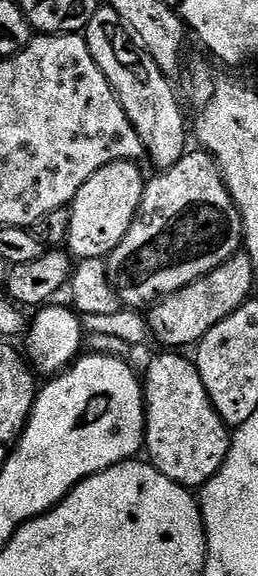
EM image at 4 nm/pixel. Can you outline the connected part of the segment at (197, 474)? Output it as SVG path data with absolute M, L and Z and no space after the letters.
M179 352L163 353L167 354L157 355L148 364L147 378L145 374L142 379L147 412L145 454L169 480L188 488L202 488L225 464L232 431L213 408L194 361L182 358Z

